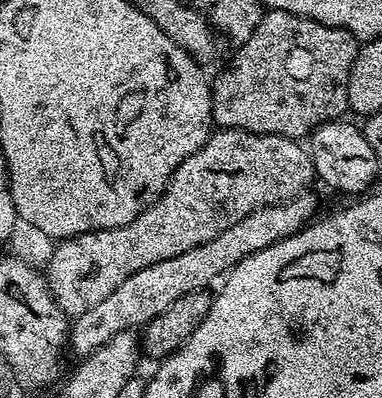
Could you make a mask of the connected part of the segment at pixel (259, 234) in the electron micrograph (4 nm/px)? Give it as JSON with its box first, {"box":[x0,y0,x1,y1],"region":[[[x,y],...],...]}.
{"box":[68,189,318,357],"region":[[[307,189],[301,195],[283,199],[281,203],[267,203],[248,213],[244,221],[236,221],[232,229],[224,229],[220,237],[212,237],[212,241],[204,241],[204,245],[196,245],[196,249],[188,249],[188,253],[180,253],[180,257],[168,257],[168,261],[156,261],[148,265],[148,269],[132,273],[132,277],[128,277],[128,281],[120,281],[119,287],[108,293],[104,301],[92,305],[92,309],[85,313],[73,316],[68,336],[69,350],[74,350],[78,357],[85,357],[100,349],[104,341],[116,337],[116,333],[145,328],[157,315],[164,313],[164,309],[180,301],[184,293],[207,290],[213,279],[221,280],[234,270],[236,264],[244,261],[244,257],[292,237],[315,218],[318,199],[312,192]]]}

